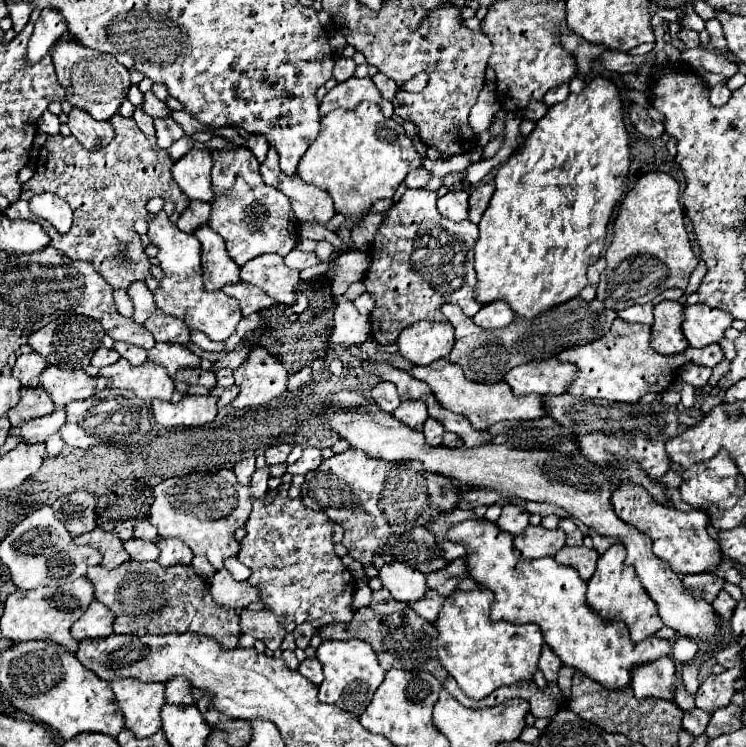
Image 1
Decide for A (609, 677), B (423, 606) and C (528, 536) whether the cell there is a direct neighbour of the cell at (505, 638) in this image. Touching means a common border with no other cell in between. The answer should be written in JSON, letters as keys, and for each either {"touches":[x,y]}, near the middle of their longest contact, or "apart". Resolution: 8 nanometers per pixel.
{"A":{"touches":[512,621]},"B":{"touches":[439,610]},"C":"apart"}

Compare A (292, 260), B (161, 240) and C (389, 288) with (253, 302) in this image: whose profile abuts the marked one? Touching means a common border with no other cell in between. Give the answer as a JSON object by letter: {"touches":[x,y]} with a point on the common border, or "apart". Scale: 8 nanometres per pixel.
{"A":"apart","B":{"touches":[235,299]},"C":"apart"}

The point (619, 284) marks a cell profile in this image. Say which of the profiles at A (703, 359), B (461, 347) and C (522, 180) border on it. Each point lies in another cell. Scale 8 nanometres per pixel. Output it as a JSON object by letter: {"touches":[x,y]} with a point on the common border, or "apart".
{"A":"apart","B":{"touches":[605,306]},"C":{"touches":[624,193]}}

